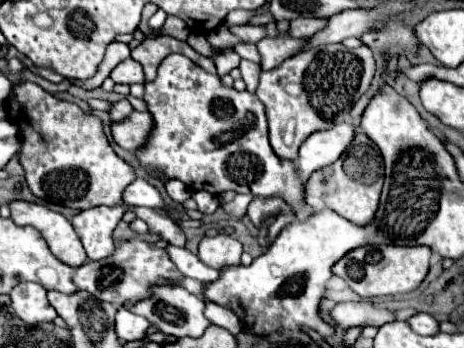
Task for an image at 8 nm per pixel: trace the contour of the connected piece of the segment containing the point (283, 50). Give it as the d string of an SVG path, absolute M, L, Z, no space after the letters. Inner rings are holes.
M278 36L278 38L262 38L258 44L260 56L262 56L262 70L272 70L278 64L282 64L286 58L294 56L300 48L306 46L306 40L294 40L290 36Z

